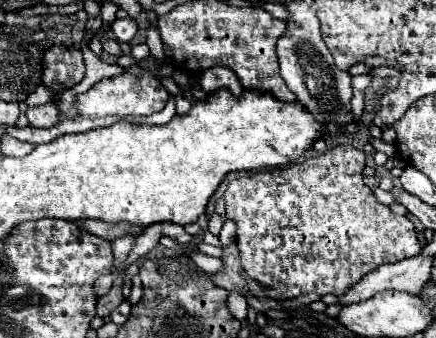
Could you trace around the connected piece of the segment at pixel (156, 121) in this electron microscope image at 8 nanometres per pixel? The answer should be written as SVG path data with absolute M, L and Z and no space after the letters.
M170 95L165 108L158 113L147 117L129 118L128 121L134 124L161 125L168 123L176 115L174 96Z

